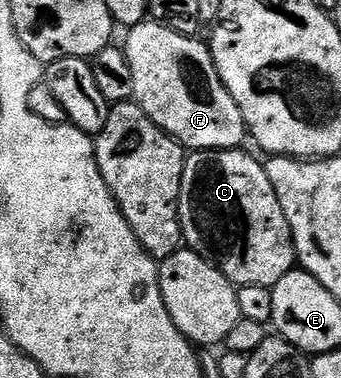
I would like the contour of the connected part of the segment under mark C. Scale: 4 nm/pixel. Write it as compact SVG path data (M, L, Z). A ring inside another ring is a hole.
M245 149L231 151L193 151L185 160L183 181L179 189L179 217L181 234L188 250L202 255L215 264L237 287L263 285L274 287L297 263L297 250L293 248L291 225L279 197L259 158L248 155Z

